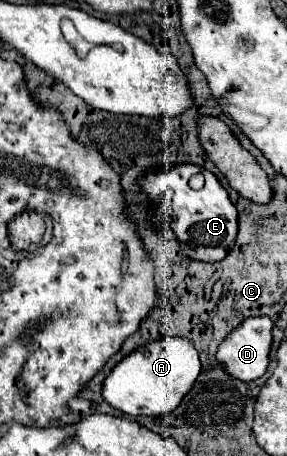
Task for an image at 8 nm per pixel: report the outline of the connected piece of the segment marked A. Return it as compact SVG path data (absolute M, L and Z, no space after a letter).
M164 337L148 341L130 355L126 355L106 375L102 383L102 397L114 409L138 417L138 415L164 415L178 407L182 397L190 391L200 373L200 359L194 343L184 337Z

